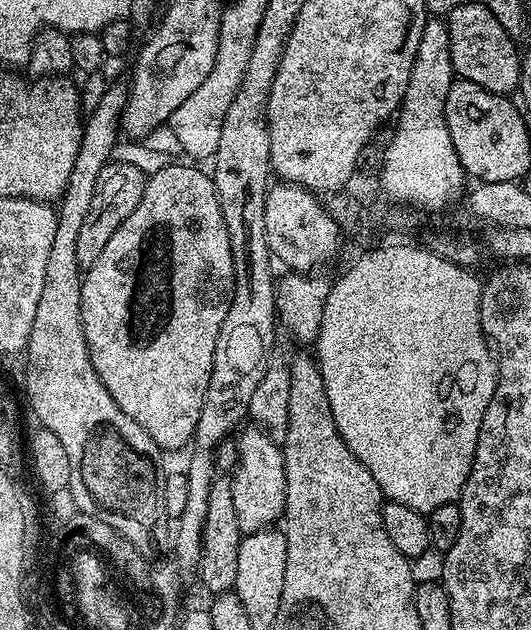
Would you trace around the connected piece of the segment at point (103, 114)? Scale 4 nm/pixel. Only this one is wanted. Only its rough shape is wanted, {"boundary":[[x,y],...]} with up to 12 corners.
{"boundary":[[128,86],[83,119],[26,351],[70,502],[155,560],[162,451],[90,360],[78,235]]}

